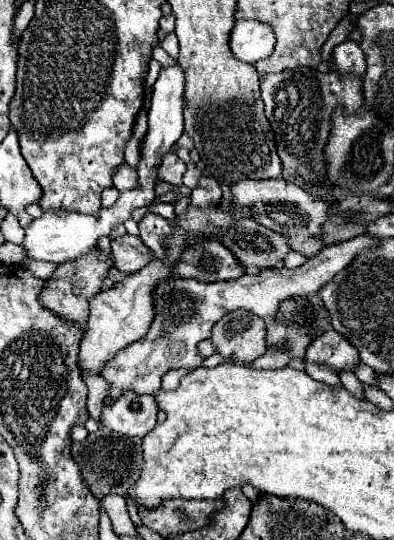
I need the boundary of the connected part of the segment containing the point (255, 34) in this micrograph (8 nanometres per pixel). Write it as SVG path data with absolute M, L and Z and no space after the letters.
M251 19L237 21L231 31L231 51L239 61L257 63L269 57L275 49L275 33L269 23Z

